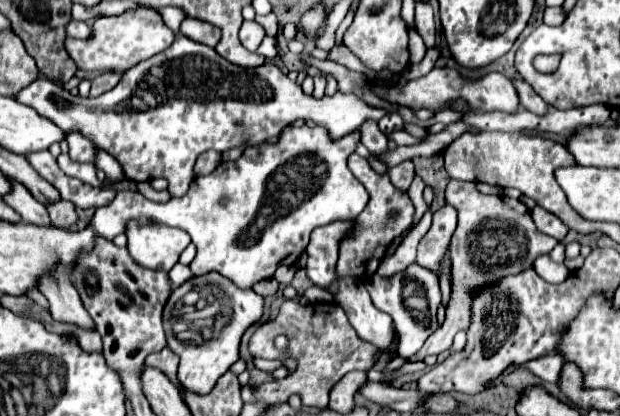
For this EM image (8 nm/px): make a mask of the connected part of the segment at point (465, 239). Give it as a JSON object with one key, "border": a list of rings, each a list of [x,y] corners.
{"border":[[[451,181],[447,185],[447,203],[459,211],[459,225],[451,237],[453,259],[453,283],[451,299],[447,305],[445,323],[425,341],[425,347],[411,357],[411,361],[423,361],[427,355],[439,355],[447,351],[453,337],[471,325],[471,299],[489,283],[497,283],[505,275],[519,275],[527,267],[533,267],[539,255],[547,255],[559,241],[537,231],[529,209],[519,199],[503,195],[483,195],[475,183]]]}

